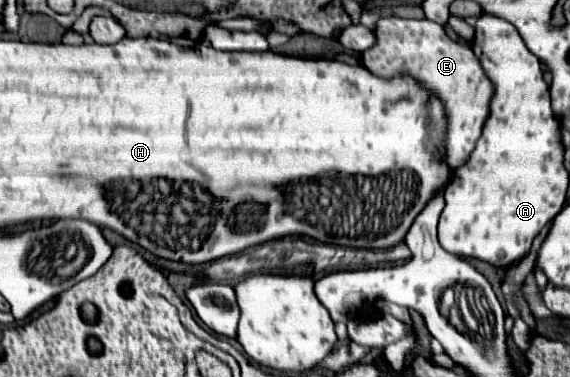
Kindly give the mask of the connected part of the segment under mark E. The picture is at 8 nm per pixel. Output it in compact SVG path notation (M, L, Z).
M388 17L378 21L376 45L362 53L362 65L382 79L410 75L428 93L438 95L446 111L446 163L452 169L466 163L478 135L482 133L482 123L486 121L492 95L492 83L486 79L470 43L454 43L442 25L428 19L416 21Z

